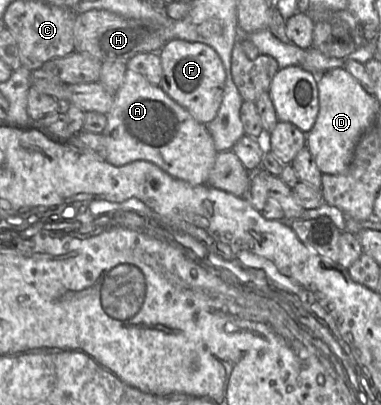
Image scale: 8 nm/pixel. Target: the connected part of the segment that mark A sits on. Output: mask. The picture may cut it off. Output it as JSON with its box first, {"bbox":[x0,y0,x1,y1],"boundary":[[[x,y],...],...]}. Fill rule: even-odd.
{"bbox":[102,67,217,185],"boundary":[[[127,67],[125,77],[120,88],[115,92],[114,99],[110,110],[106,113],[106,125],[102,132],[106,142],[106,161],[114,166],[124,166],[134,162],[145,162],[150,163],[166,174],[182,180],[191,185],[206,185],[209,178],[210,171],[214,165],[217,151],[214,147],[214,142],[211,134],[209,133],[206,125],[197,121],[185,108],[180,106],[171,97],[169,97],[158,85],[151,84],[145,77],[140,73],[133,71]]]}

